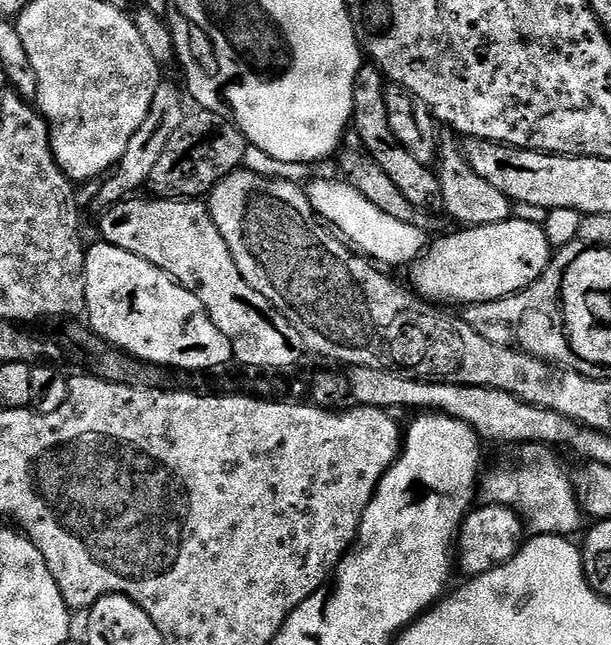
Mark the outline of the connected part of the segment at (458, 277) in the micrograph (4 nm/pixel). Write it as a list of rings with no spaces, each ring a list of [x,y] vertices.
[[[513,218],[490,226],[478,226],[477,228],[464,226],[456,231],[460,232],[452,232],[449,236],[434,241],[433,244],[431,241],[424,255],[410,268],[412,272],[411,291],[415,292],[421,300],[435,306],[452,306],[448,304],[467,306],[506,298],[534,283],[547,270],[554,255],[553,246],[547,240],[543,227],[529,220]]]

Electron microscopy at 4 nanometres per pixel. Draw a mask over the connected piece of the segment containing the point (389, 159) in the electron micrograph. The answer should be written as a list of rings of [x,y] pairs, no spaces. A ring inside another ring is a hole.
[[[367,76],[357,80],[354,90],[355,132],[362,138],[366,151],[380,163],[382,170],[386,170],[390,182],[394,182],[394,186],[398,186],[398,190],[402,190],[402,194],[410,202],[410,206],[429,214],[439,213],[444,206],[439,175],[429,165],[418,162],[418,158],[414,158],[410,154],[410,150],[406,150],[398,142],[398,138],[394,138],[394,130],[390,130],[388,111],[384,105],[385,89],[376,85],[374,77]]]

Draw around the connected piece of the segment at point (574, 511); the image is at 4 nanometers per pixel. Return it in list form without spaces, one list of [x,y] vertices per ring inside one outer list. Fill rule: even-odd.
[[[530,444],[523,449],[524,457],[513,468],[496,468],[478,484],[478,496],[485,505],[501,504],[513,508],[536,536],[571,537],[585,527],[585,513],[576,491],[573,473],[552,456],[553,449],[542,444]]]

